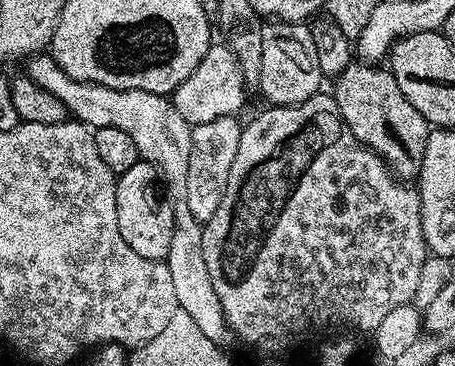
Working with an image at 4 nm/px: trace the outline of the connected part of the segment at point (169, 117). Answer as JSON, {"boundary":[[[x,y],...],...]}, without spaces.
{"boundary":[[[38,53],[28,60],[27,73],[35,85],[55,93],[59,101],[69,110],[70,116],[78,123],[84,123],[90,129],[110,127],[119,129],[135,141],[142,160],[150,163],[158,173],[160,182],[173,204],[173,232],[171,249],[164,259],[171,269],[171,281],[175,288],[175,301],[180,311],[188,313],[199,325],[200,331],[211,341],[225,345],[231,339],[229,323],[225,320],[223,305],[219,305],[219,293],[215,293],[215,284],[211,282],[211,273],[203,257],[203,224],[187,209],[187,165],[191,165],[191,133],[193,127],[179,117],[172,98],[159,93],[147,93],[143,89],[111,89],[107,85],[75,81],[59,69],[52,54]]]}

